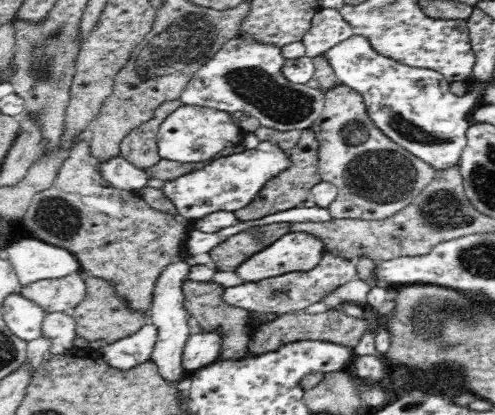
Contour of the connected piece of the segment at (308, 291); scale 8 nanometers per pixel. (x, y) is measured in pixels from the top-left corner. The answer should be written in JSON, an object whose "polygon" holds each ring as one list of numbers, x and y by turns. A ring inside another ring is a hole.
{"polygon":[[325,248,323,258,319,260,319,264,315,268,307,270,307,272,287,272,287,274,259,280,259,282,244,282,226,288,222,297,229,306,259,313,273,312,285,315,292,313,294,310,303,310,303,308,307,308,307,306,311,306,315,302,320,302,329,292,355,279,357,274,355,261,345,260]]}

